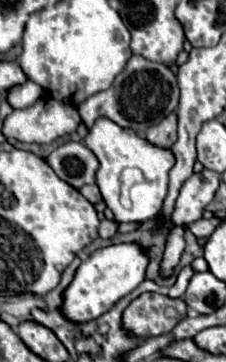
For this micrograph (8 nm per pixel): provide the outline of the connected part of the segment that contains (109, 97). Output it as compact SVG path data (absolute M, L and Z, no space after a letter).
M132 56L126 68L116 76L114 84L108 90L102 90L86 98L82 104L78 104L78 112L86 128L90 128L96 122L96 118L108 116L120 126L130 126L142 132L158 124L162 118L166 118L166 114L174 112L176 106L178 106L178 82L176 76L170 72L170 68L160 62L146 60L142 56Z

